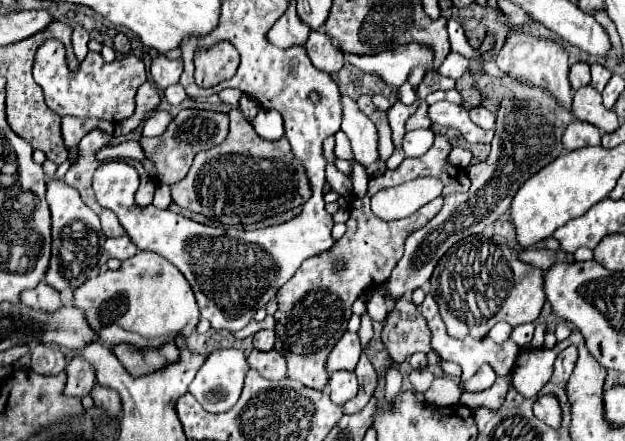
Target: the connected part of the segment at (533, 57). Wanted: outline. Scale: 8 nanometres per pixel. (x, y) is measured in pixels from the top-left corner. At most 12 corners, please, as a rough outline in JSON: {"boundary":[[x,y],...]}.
{"boundary":[[511,31],[495,61],[571,107],[569,53]]}

